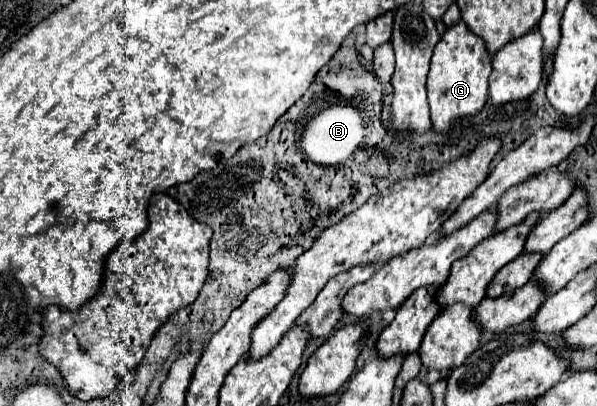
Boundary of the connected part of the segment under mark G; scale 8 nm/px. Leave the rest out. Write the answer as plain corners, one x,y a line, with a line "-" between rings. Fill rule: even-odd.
459,22
447,28
435,46
431,58
431,70
427,76
427,100
431,110
431,124
437,134
451,134
455,122
461,116
475,116
487,102
487,82
491,76
491,56
485,50
485,42
471,34
471,30

